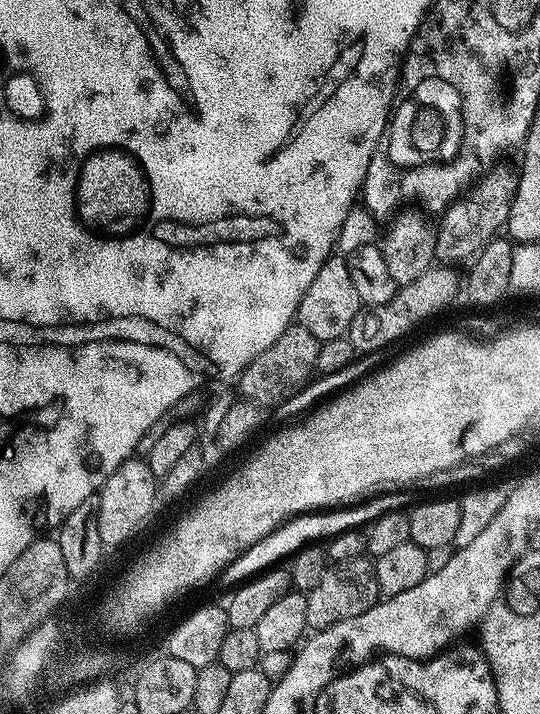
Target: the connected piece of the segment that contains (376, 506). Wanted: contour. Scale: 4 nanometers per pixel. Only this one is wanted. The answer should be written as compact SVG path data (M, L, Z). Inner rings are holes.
M394 490L391 492L394 493L378 496L368 502L363 501L353 506L320 510L315 513L301 513L285 521L279 528L268 534L266 538L256 540L254 546L248 548L242 555L233 557L231 563L225 565L220 573L218 581L220 580L224 586L230 586L229 588L238 586L246 580L267 571L269 568L275 567L283 561L281 558L289 559L305 546L329 540L339 533L366 526L384 513L401 511L413 503L411 496L404 493L407 491Z

